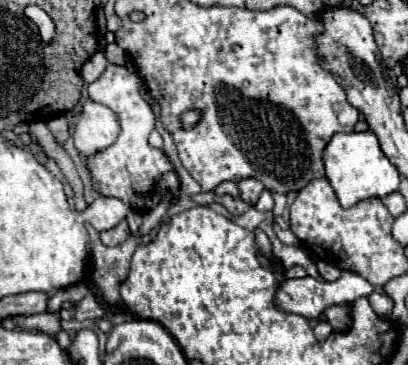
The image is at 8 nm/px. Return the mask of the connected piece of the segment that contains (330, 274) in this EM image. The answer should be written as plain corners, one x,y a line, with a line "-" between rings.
317,262
317,268
325,280
337,280
341,276
341,270
329,262

